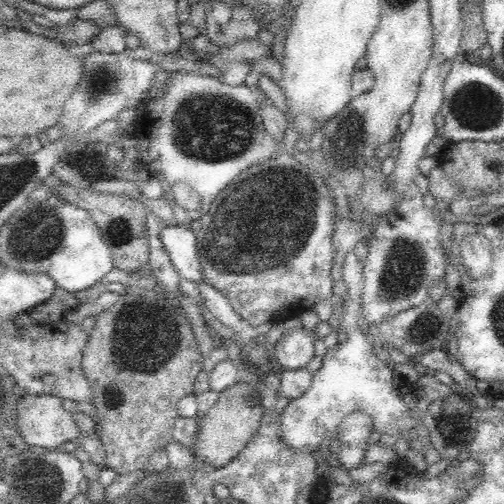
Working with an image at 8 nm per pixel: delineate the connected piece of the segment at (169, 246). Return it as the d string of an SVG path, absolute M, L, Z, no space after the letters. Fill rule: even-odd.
M164 225L161 238L180 278L199 283L202 282L202 267L198 261L196 237L190 232L192 226Z

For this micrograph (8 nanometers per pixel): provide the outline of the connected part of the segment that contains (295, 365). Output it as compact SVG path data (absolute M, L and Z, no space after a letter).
M304 328L285 331L282 339L272 347L274 360L286 370L302 370L315 356L316 341L315 334Z

